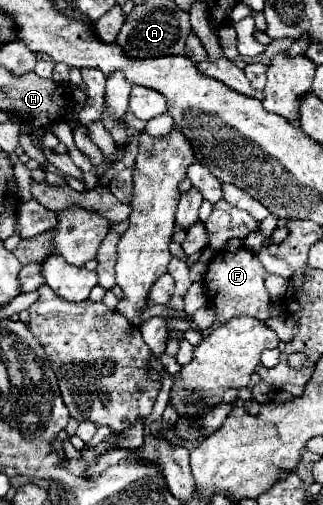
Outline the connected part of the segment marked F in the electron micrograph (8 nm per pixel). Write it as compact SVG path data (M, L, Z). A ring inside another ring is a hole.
M241 248L235 253L222 252L212 258L212 262L208 264L206 276L204 276L204 284L208 288L206 290L208 300L216 306L218 322L224 324L234 316L254 316L258 320L270 318L270 314L268 314L270 296L264 286L264 272L266 270L257 256L245 248Z

